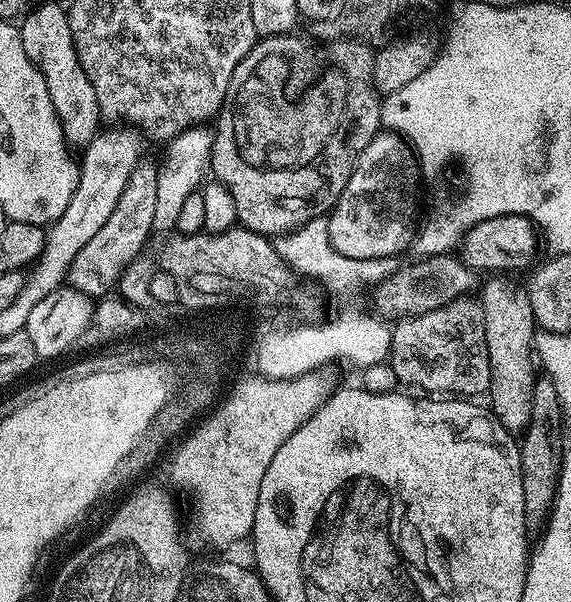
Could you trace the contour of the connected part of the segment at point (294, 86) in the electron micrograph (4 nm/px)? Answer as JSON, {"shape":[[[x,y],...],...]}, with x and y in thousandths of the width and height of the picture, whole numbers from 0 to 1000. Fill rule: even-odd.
{"shape":[[[506,55],[490,60],[469,60],[454,63],[445,78],[413,108],[406,121],[406,135],[399,135],[399,154],[389,169],[389,183],[378,193],[378,206],[371,223],[375,239],[368,256],[368,284],[373,296],[384,304],[391,304],[406,324],[406,334],[413,337],[413,360],[422,375],[450,387],[454,394],[492,394],[506,385],[531,379],[536,370],[548,364],[566,362],[573,354],[585,349],[585,327],[594,324],[592,317],[602,316],[602,307],[609,307],[609,294],[616,294],[620,271],[627,264],[630,252],[655,233],[657,224],[669,206],[669,173],[665,159],[655,150],[655,141],[648,123],[655,113],[655,85],[643,73],[629,71],[609,63],[595,63],[585,70],[566,70],[552,75],[541,63],[527,65],[520,55]],[[522,224],[543,224],[543,267],[539,272],[513,272],[508,257],[529,257],[529,238],[536,231],[522,231]]]}

